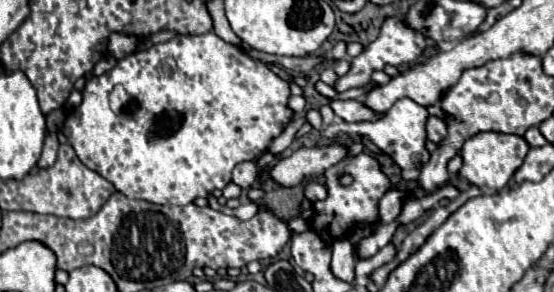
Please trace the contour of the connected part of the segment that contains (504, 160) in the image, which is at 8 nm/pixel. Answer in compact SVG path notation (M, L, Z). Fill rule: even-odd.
M481 131L473 137L469 137L461 147L463 167L459 169L459 177L465 177L469 183L477 187L489 187L489 189L503 189L513 173L521 167L525 155L529 151L529 143L511 133L495 133L495 131Z

